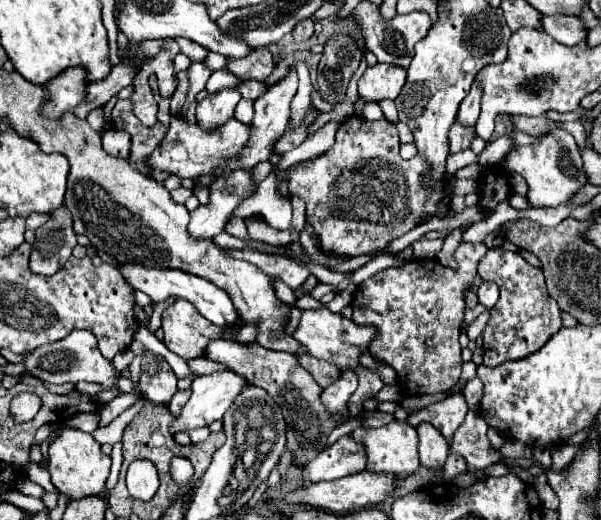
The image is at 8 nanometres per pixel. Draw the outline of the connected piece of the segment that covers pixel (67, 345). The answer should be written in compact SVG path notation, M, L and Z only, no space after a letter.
M75 330L59 342L39 346L37 350L33 350L27 356L25 366L27 366L27 372L31 376L35 376L43 382L51 382L51 384L101 382L107 388L117 388L117 376L115 376L115 370L113 370L111 362L99 354L95 336L91 336L91 332L85 332L85 330Z

